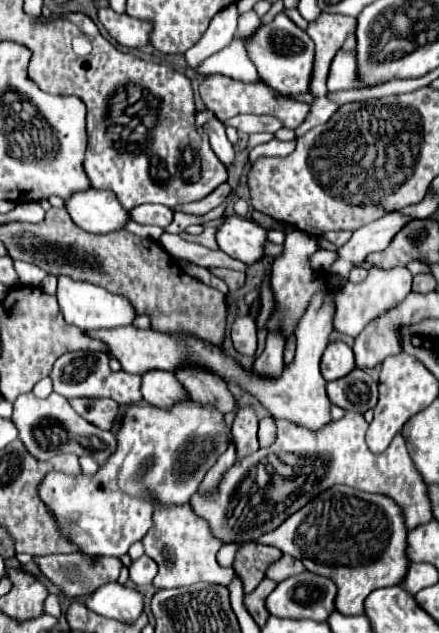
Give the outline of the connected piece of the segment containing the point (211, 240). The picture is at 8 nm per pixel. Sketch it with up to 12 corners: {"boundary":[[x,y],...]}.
{"boundary":[[204,227],[200,235],[182,233],[182,239],[218,249],[216,227]]}

